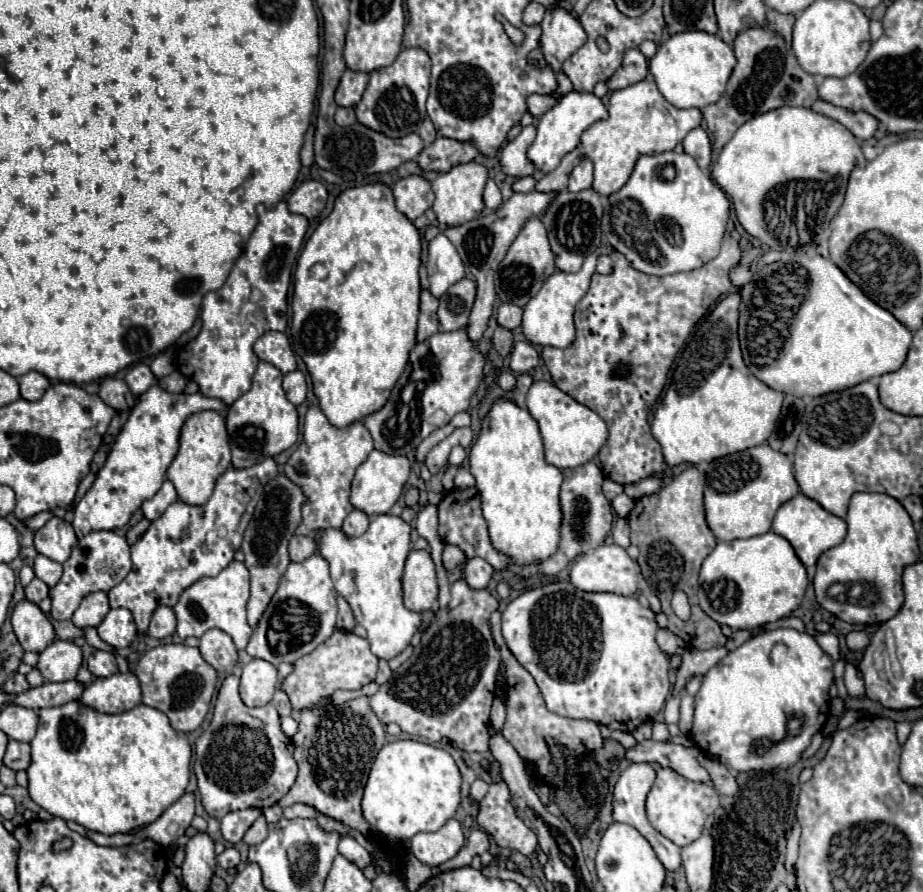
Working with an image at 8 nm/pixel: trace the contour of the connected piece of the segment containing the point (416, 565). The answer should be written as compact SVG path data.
M422 549L410 551L406 559L402 585L404 585L404 605L408 609L424 613L436 607L438 597L436 567L428 551Z

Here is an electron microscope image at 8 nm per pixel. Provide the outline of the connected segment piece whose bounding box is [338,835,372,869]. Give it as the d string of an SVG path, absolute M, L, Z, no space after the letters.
M344 835L338 843L338 853L344 855L348 861L352 861L356 867L364 869L368 865L372 865L372 857L370 853L352 837L352 835Z

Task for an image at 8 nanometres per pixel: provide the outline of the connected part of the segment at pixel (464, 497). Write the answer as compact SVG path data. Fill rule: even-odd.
M474 487L448 491L448 495L444 495L442 503L438 505L438 511L440 511L438 533L440 533L444 543L460 547L466 553L466 557L482 557L482 559L486 559L494 569L512 569L514 567L504 555L500 555L492 547L490 537L488 537L488 529L486 529L486 521L482 517L480 495L478 495L478 491Z

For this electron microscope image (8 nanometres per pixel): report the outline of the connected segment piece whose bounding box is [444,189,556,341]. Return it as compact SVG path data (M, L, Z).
M530 191L530 193L512 193L512 197L494 213L484 215L484 217L476 217L460 227L448 227L444 231L444 235L454 243L456 251L460 253L460 259L466 267L470 267L478 291L476 291L476 301L470 313L470 321L468 321L468 335L474 341L482 339L482 333L488 325L488 319L492 315L492 305L494 305L494 273L496 267L500 265L500 261L504 259L508 247L512 245L512 241L516 239L516 235L520 233L520 229L524 227L524 223L532 217L540 217L546 207L556 199L556 193L544 193L544 191Z

